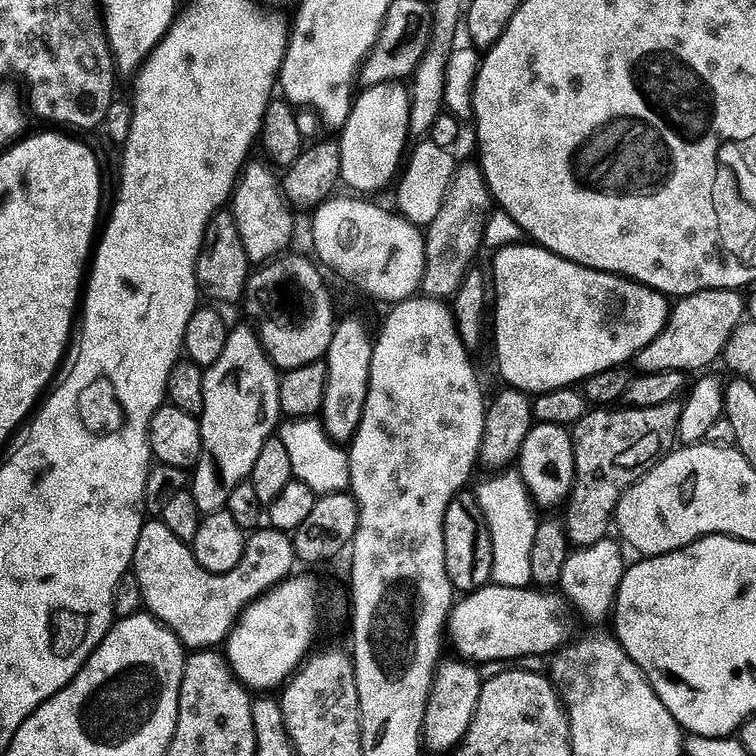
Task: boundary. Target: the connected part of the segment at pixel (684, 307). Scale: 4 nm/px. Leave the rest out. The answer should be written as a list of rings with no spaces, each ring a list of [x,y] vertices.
[[[719,288],[677,299],[671,305],[670,319],[662,334],[658,334],[658,338],[654,338],[650,346],[636,355],[635,371],[640,374],[700,374],[711,369],[711,364],[723,357],[736,328],[746,320],[744,300],[740,296],[743,295],[739,291]]]

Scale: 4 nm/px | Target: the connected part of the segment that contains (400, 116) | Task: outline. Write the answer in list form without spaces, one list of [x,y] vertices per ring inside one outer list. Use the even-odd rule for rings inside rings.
[[[400,82],[364,88],[361,93],[361,96],[359,93],[355,97],[349,120],[338,136],[341,150],[340,179],[353,188],[353,193],[368,194],[364,192],[376,192],[379,188],[386,187],[391,182],[392,175],[394,180],[401,171],[406,156],[404,147],[410,144],[408,127],[411,98],[409,89]]]

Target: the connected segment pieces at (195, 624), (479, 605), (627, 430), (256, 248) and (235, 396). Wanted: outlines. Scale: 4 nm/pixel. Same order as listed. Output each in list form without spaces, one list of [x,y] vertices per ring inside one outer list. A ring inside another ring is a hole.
[[[149,519],[138,538],[132,559],[134,574],[124,576],[118,582],[112,611],[121,618],[145,608],[168,627],[186,649],[216,650],[227,641],[244,609],[293,575],[295,568],[292,567],[297,564],[292,536],[264,526],[248,536],[242,562],[238,562],[234,570],[226,574],[210,574],[198,566],[191,547],[166,530],[163,520]]]
[[[491,583],[477,592],[469,592],[453,607],[446,625],[446,636],[456,647],[455,655],[477,665],[495,660],[524,662],[527,656],[555,654],[573,639],[574,609],[556,590],[508,588]],[[452,639],[452,640],[451,640]]]
[[[679,399],[649,408],[593,407],[572,425],[576,481],[566,501],[566,527],[568,542],[573,549],[589,548],[609,539],[620,499],[677,447],[682,410],[683,403]]]
[[[271,163],[245,164],[240,180],[236,183],[236,190],[232,193],[230,211],[234,222],[238,222],[238,234],[242,234],[242,246],[246,246],[248,263],[252,266],[263,266],[269,260],[287,253],[296,236],[296,220],[293,209],[284,197],[281,188],[281,177]]]
[[[239,323],[229,331],[225,348],[216,362],[205,369],[203,378],[203,414],[200,421],[202,448],[200,460],[192,472],[190,491],[198,503],[201,515],[225,511],[230,495],[238,486],[251,479],[254,465],[266,442],[273,437],[279,427],[282,413],[279,404],[281,375],[272,360],[266,355],[259,333],[245,323]]]

